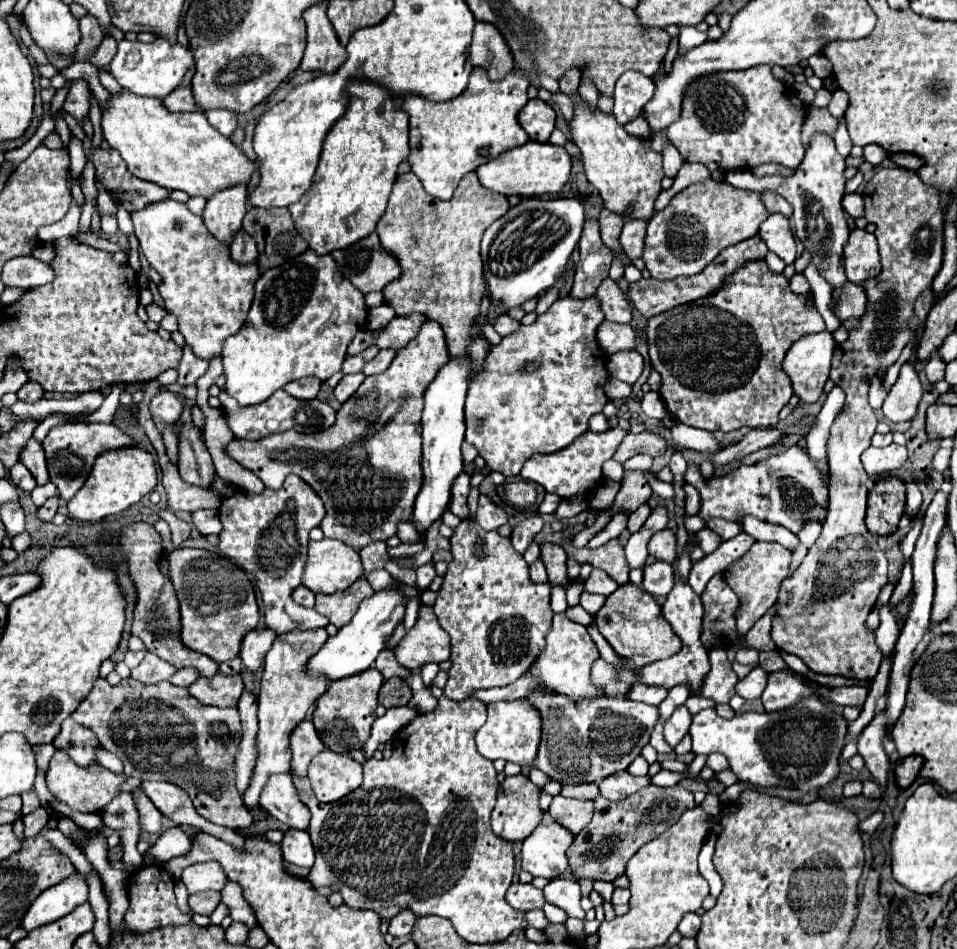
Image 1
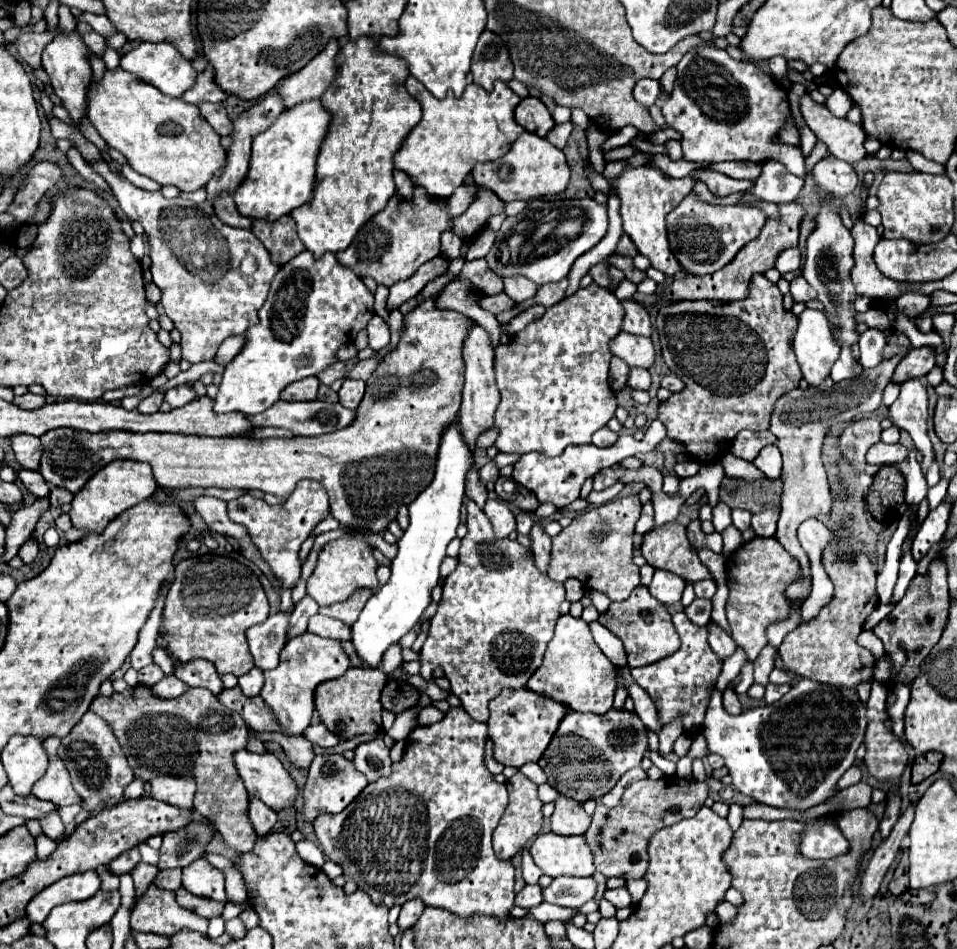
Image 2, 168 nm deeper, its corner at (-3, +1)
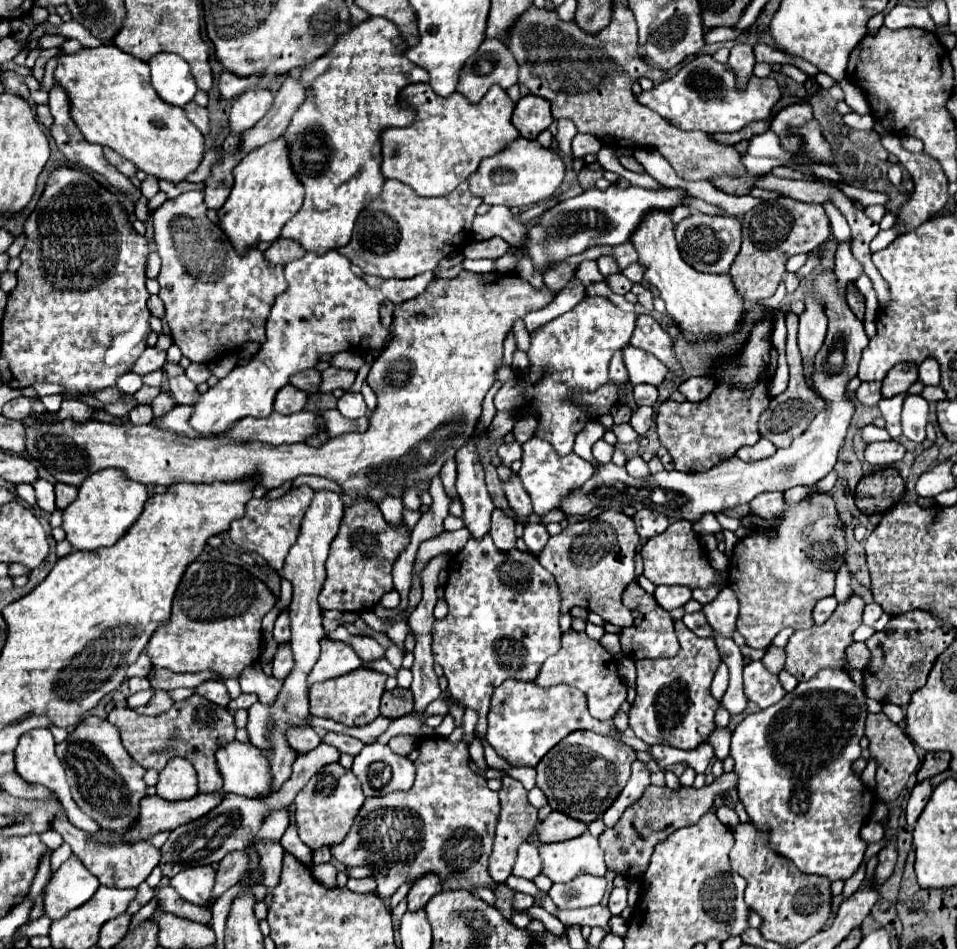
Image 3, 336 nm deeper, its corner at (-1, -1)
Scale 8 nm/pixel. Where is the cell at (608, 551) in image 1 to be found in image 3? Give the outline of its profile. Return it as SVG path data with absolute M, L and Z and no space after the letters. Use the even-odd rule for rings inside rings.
M605 511L595 519L569 523L559 535L549 537L537 559L555 577L561 593L561 613L569 613L573 607L585 607L599 613L607 623L625 629L633 625L635 617L623 607L621 593L635 579L633 557L637 547L639 533L633 519L619 511Z

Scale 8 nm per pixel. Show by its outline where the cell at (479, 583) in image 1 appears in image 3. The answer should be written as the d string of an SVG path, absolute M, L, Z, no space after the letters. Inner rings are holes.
M485 535L481 541L469 539L467 545L449 561L445 601L449 605L449 613L441 621L435 621L431 629L435 663L443 667L443 673L449 679L449 693L465 707L479 711L475 731L483 737L487 729L489 699L495 687L507 679L535 681L545 659L559 651L559 589L553 575L541 567L535 555L521 553L517 549L503 553L493 545L491 535Z

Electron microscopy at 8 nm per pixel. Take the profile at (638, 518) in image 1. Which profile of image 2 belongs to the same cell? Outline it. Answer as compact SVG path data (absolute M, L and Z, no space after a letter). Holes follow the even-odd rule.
M647 501L647 503L643 505L643 511L641 511L639 521L635 523L635 533L645 535L651 527L653 527L653 503Z

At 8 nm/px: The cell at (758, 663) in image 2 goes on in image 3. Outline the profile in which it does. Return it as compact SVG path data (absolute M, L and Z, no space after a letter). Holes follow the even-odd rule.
M769 649L767 655L763 657L763 663L771 673L779 675L785 667L785 651L783 649Z

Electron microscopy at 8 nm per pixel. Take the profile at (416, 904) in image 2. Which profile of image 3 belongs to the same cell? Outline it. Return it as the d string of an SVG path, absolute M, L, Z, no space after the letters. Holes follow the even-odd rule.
M423 875L423 879L417 879L407 895L409 911L417 911L419 907L425 907L427 901L443 889L443 883L439 883L439 875Z

